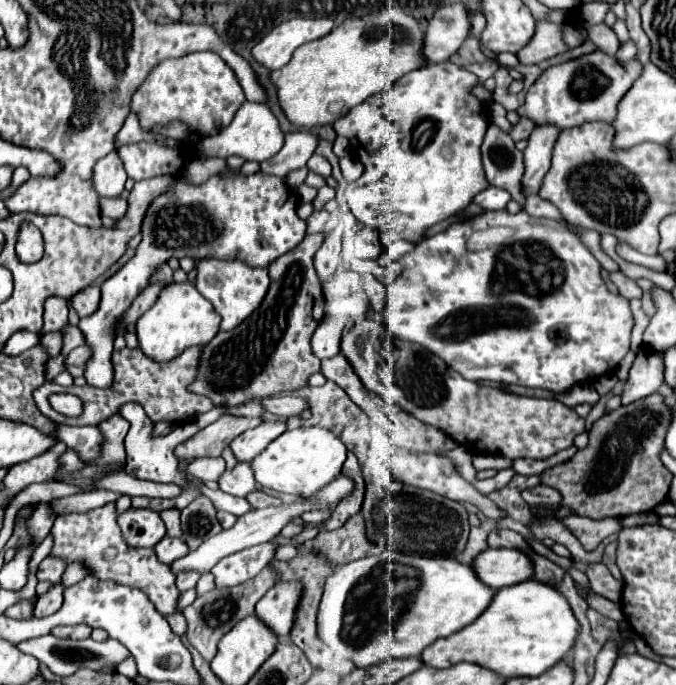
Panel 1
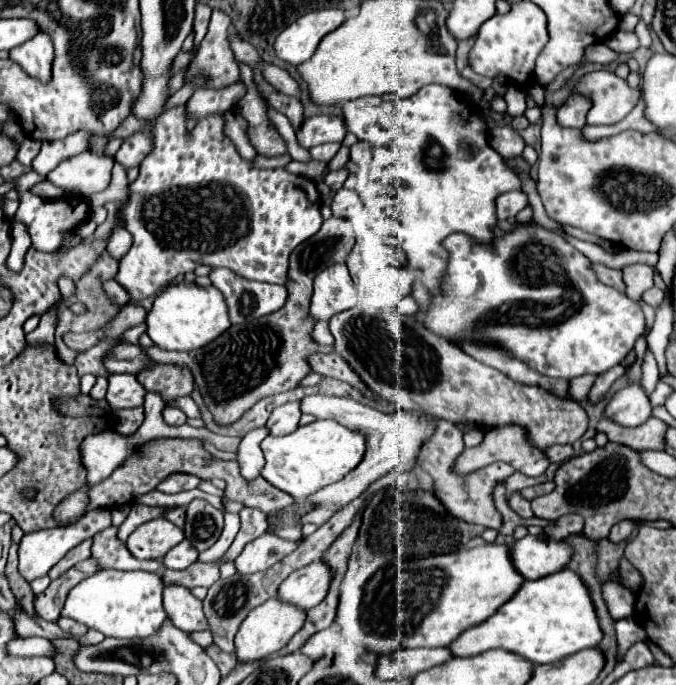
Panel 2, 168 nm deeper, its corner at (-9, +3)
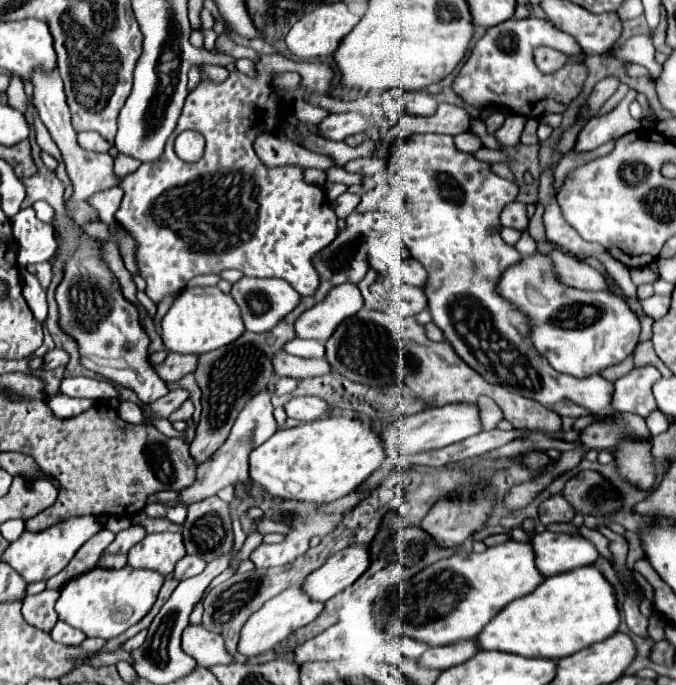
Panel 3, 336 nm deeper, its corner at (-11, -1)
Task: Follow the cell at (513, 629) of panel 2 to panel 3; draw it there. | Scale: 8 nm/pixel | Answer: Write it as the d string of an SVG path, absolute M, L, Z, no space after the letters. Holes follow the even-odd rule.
M583 566L583 568L575 568L567 574L549 576L535 592L513 600L483 628L483 632L477 636L477 640L483 650L501 650L501 652L511 652L511 654L519 654L519 656L559 660L563 656L569 656L595 642L609 638L611 634L617 632L619 622L621 622L621 616L619 616L619 608L617 608L615 586L595 566Z

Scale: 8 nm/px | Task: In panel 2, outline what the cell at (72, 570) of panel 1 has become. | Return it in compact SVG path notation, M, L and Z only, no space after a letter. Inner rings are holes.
M109 526L101 532L97 532L97 536L91 538L93 546L91 546L91 558L97 562L97 566L103 568L117 568L117 570L151 570L151 572L159 572L163 570L161 562L143 562L137 560L133 554L129 554L125 542L121 542L117 538L117 528Z

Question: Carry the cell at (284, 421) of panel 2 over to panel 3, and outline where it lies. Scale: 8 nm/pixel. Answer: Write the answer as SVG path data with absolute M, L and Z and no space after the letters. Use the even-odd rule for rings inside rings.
M295 396L285 404L285 412L289 418L297 418L299 422L313 422L327 418L331 406L319 396Z

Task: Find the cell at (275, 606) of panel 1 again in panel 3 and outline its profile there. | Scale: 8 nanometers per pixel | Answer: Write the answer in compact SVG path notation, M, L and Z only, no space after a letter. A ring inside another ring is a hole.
M357 544L351 548L345 548L343 552L337 552L323 564L323 568L315 570L303 584L305 592L313 600L327 602L335 594L343 592L351 584L355 584L369 568L369 546Z

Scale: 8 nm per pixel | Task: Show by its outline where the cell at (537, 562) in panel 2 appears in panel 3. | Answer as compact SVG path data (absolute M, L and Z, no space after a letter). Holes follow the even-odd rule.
M541 532L533 536L537 568L543 576L563 574L579 566L589 566L599 558L597 548L583 536L565 532Z

